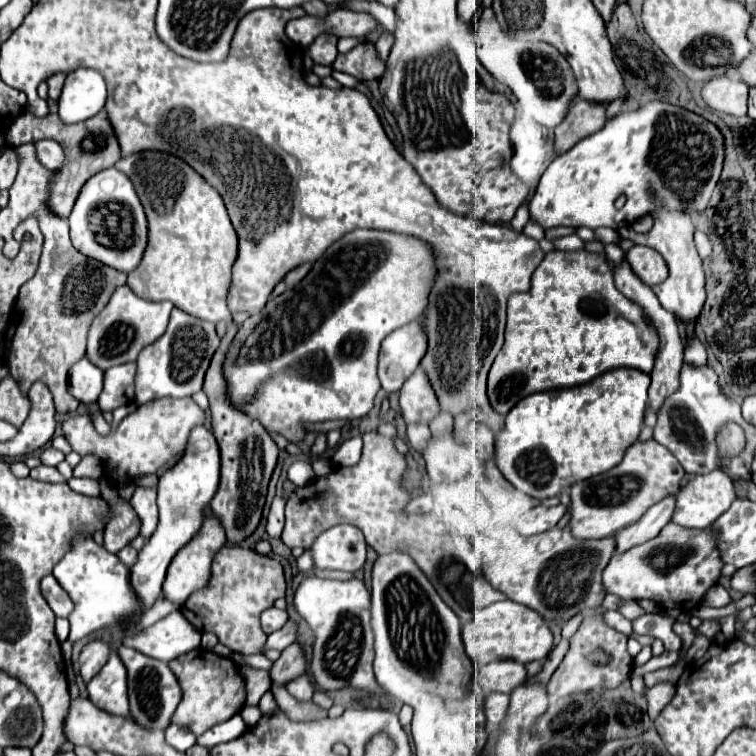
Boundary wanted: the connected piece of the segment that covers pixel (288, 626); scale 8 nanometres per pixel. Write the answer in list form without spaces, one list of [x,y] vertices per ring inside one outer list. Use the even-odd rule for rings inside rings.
[[[287,621],[283,629],[271,633],[261,649],[261,653],[267,653],[269,649],[277,649],[277,651],[283,651],[285,647],[289,647],[291,643],[295,641],[295,623],[293,621]]]

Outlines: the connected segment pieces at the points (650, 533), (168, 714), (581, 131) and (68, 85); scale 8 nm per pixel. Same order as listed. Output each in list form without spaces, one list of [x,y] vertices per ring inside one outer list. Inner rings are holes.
[[[669,495],[669,497],[661,499],[659,503],[655,503],[653,507],[649,507],[647,513],[637,523],[621,529],[615,535],[615,541],[617,541],[615,553],[629,551],[631,547],[637,547],[637,545],[653,539],[657,533],[661,533],[661,529],[669,523],[669,519],[673,515],[673,507],[675,507],[675,499]]]
[[[121,645],[119,647],[119,657],[123,665],[127,667],[127,679],[129,679],[129,705],[131,705],[131,717],[139,725],[145,725],[149,731],[151,729],[165,729],[171,723],[173,711],[183,699],[183,691],[179,687],[177,677],[169,669],[167,663],[151,659],[131,647]]]
[[[577,99],[561,125],[555,127],[555,151],[569,151],[579,139],[595,133],[605,123],[607,103],[593,103],[585,99]]]
[[[75,69],[67,75],[59,97],[59,117],[63,123],[81,123],[105,107],[107,87],[99,71]]]

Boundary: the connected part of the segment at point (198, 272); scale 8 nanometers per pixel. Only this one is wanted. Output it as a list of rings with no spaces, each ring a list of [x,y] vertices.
[[[139,151],[135,155],[123,157],[115,167],[133,181],[149,221],[149,245],[145,257],[141,267],[129,273],[127,285],[147,301],[167,299],[175,303],[177,309],[193,317],[211,323],[231,323],[227,293],[231,287],[231,269],[237,259],[237,233],[233,231],[233,223],[219,191],[205,183],[205,179],[201,179],[201,175],[197,175],[197,171],[193,171],[193,167],[189,167],[183,159],[165,151]]]

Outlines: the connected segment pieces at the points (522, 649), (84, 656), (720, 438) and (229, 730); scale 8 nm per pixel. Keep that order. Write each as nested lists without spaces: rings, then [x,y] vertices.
[[[499,601],[481,611],[475,611],[475,617],[463,627],[463,641],[467,655],[471,657],[473,665],[485,665],[501,659],[513,659],[519,663],[531,663],[537,659],[547,659],[553,649],[553,633],[547,627],[545,619],[537,615],[537,611],[515,603],[515,601]]]
[[[91,641],[81,649],[79,655],[79,665],[81,665],[81,677],[85,683],[91,681],[91,677],[95,677],[101,667],[107,663],[109,657],[109,645],[105,641]]]
[[[725,423],[721,431],[717,433],[717,447],[721,451],[721,457],[739,455],[741,447],[745,447],[745,435],[737,423]]]
[[[231,717],[229,721],[219,723],[219,725],[211,727],[209,731],[205,731],[203,735],[199,735],[197,743],[205,745],[205,747],[215,747],[219,743],[227,743],[227,741],[233,741],[233,739],[241,737],[245,731],[247,731],[247,725],[243,723],[243,719],[241,717]]]

